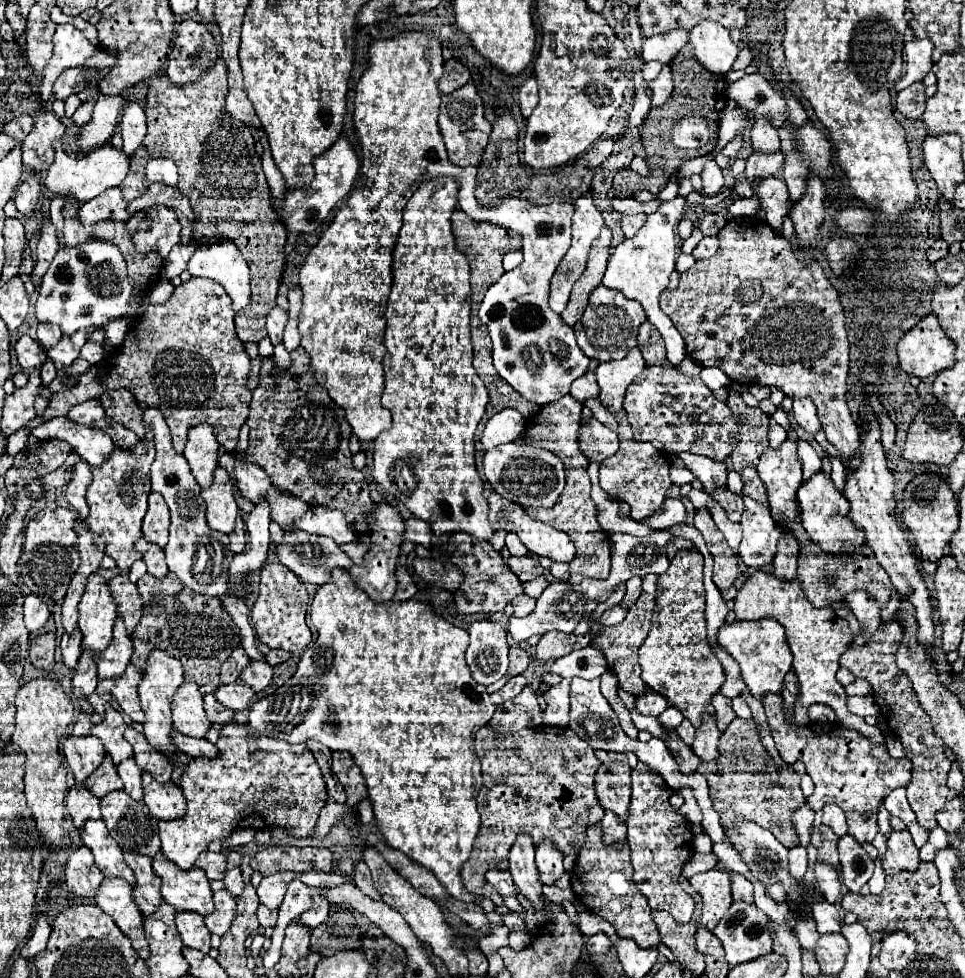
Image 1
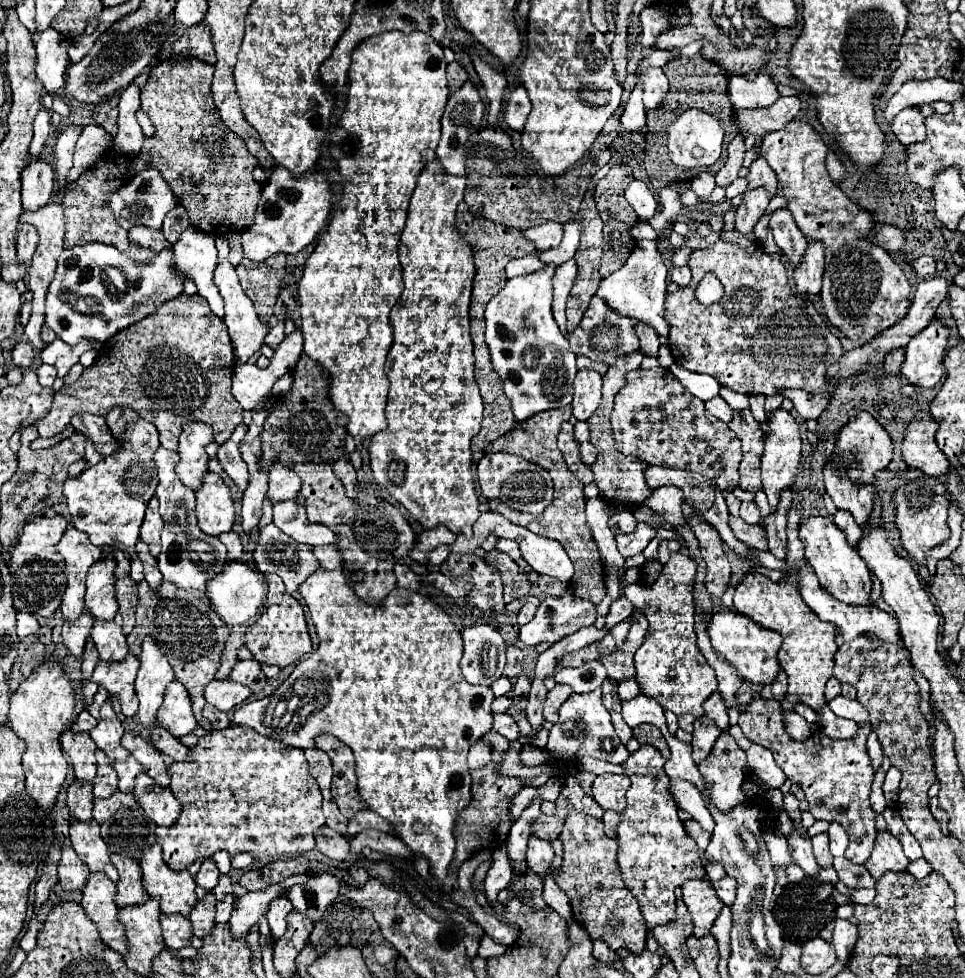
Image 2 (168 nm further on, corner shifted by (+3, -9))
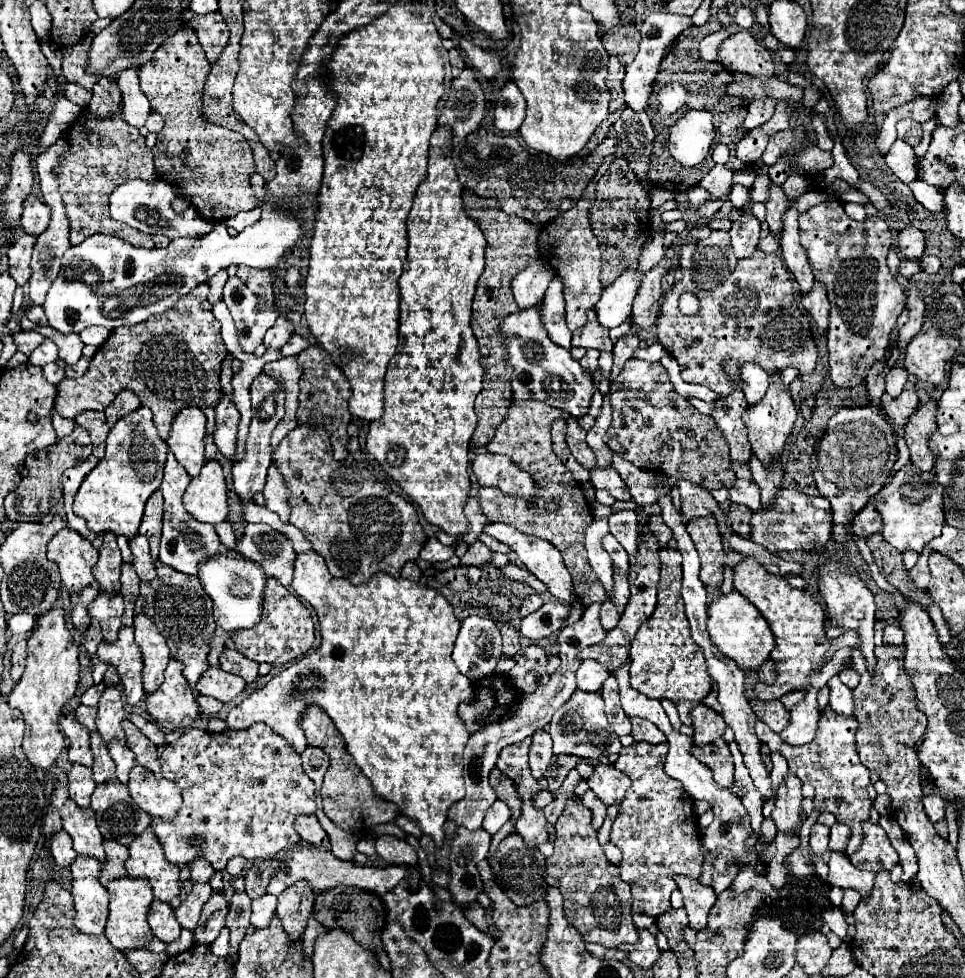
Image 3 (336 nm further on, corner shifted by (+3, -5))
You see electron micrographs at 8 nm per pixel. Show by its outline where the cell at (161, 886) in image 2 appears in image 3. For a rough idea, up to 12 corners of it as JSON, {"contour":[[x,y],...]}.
{"contour":[[150,828],[132,840],[128,876],[146,878],[154,898],[180,894],[180,868]]}

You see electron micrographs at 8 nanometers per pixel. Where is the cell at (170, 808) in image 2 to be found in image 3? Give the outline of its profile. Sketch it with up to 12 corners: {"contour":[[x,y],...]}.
{"contour":[[142,766],[128,792],[150,816],[174,818],[182,798],[174,782]]}

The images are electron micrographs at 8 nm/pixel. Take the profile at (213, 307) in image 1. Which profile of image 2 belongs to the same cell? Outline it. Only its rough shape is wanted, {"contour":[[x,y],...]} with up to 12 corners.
{"contour":[[200,294],[104,342],[34,426],[130,406],[178,448],[242,424],[234,348]]}

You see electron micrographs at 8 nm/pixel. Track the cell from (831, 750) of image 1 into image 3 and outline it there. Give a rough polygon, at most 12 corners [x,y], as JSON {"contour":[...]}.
{"contour":[[830,706],[816,738],[788,746],[764,722],[756,736],[780,752],[814,806],[862,842],[870,772],[856,754],[858,722]]}

